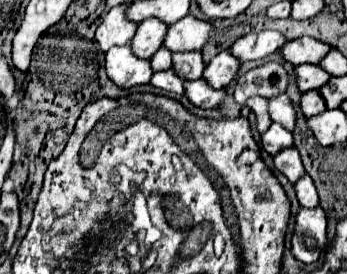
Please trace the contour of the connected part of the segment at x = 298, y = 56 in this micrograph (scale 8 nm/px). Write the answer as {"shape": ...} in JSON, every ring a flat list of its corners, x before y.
{"shape":[[304,36,286,42,280,48,280,54,286,62,298,66,298,64,318,64,324,58,324,54,328,54,328,50,330,50,328,44,320,44,318,40]]}

